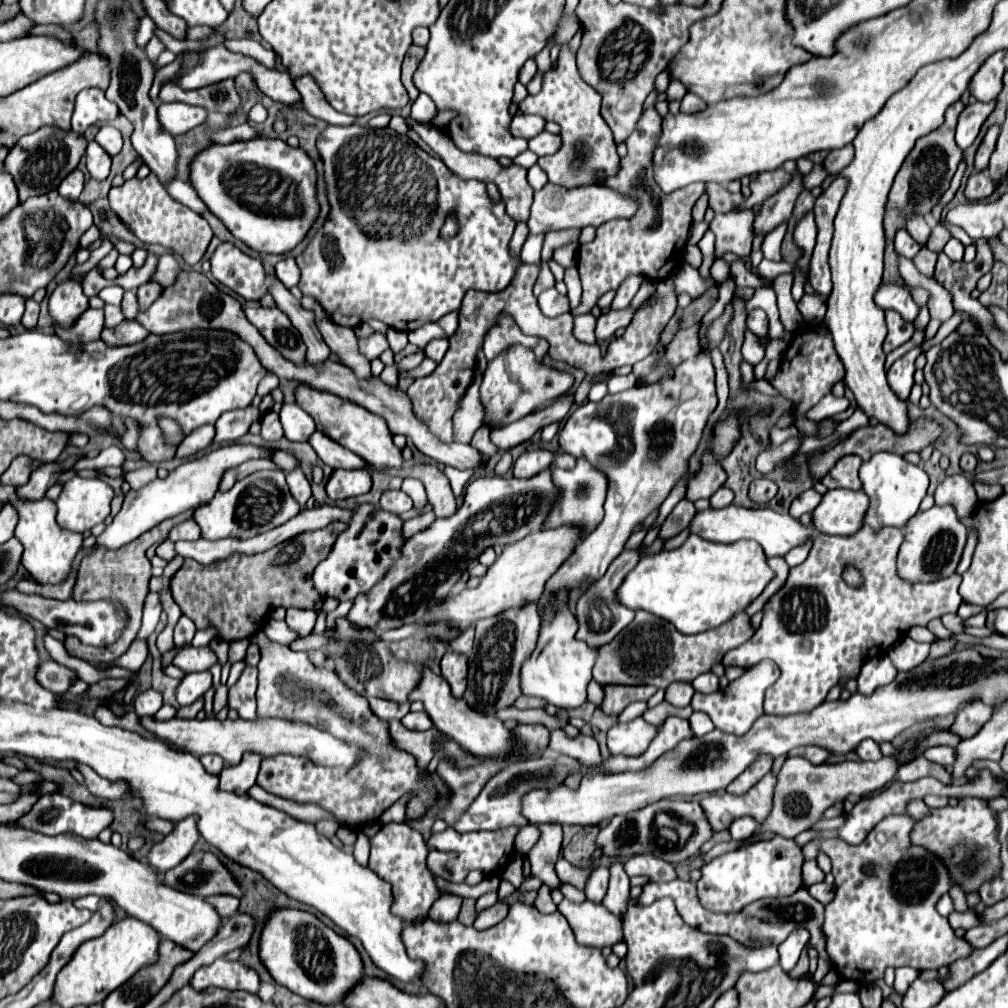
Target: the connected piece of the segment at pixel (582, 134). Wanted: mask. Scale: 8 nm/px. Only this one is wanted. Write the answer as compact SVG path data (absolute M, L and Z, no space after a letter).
M563 44L557 68L549 70L543 76L541 92L537 96L527 96L519 104L519 110L525 114L539 114L545 120L553 120L561 124L563 146L559 148L557 154L539 158L539 166L547 172L551 184L577 188L585 184L597 184L605 176L617 172L619 168L617 148L609 126L599 114L599 106L601 106L601 96L581 80L575 64L575 54L569 50L567 44Z

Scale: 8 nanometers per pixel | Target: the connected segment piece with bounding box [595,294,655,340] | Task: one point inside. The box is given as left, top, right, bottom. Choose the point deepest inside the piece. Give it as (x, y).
(607, 324)

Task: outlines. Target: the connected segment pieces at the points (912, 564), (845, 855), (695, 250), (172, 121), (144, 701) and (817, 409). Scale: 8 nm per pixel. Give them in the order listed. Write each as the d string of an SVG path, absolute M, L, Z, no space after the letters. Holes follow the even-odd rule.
M933 506L913 516L905 526L905 540L897 556L897 574L909 582L935 582L955 572L963 546L967 542L967 528L959 522L951 506Z
M893 814L893 816L885 816L867 834L867 838L857 846L851 846L841 838L813 840L807 846L803 846L805 860L817 858L819 850L823 850L831 858L831 866L833 866L831 874L835 876L837 892L835 892L835 900L825 906L823 934L827 936L827 952L833 958L839 976L847 978L847 980L855 980L861 986L871 984L877 978L883 978L883 972L887 966L893 966L893 968L911 966L917 970L925 970L925 968L937 970L937 968L953 964L965 956L971 956L975 950L965 938L955 936L947 918L943 918L935 910L937 900L945 892L949 892L951 880L949 880L949 874L945 872L945 866L941 864L941 860L933 858L929 850L909 844L909 832L913 830L913 824L915 824L915 820L911 816ZM869 862L875 866L873 876L863 874L863 866Z
M687 246L685 248L685 258L687 258L687 262L689 264L693 264L695 268L699 268L701 266L701 260L703 260L703 254L701 254L701 250L699 250L699 246Z
M171 102L171 104L161 104L159 106L159 120L161 126L177 136L183 134L207 120L207 110L201 106L189 106L183 102Z
M153 688L139 692L133 700L133 710L137 716L153 716L161 706L163 706L163 696Z
M829 394L829 396L825 396L819 404L815 404L813 408L809 408L809 410L805 412L805 418L807 418L807 420L813 420L813 422L821 422L823 418L835 416L835 414L847 410L847 408L849 408L849 400L847 400L845 396L843 396L843 398L837 398L837 396L833 396L833 394Z

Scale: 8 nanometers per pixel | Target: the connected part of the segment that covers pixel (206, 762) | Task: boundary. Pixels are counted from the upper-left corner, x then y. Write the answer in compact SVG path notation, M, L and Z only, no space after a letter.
M207 754L207 756L203 756L203 758L201 758L201 764L203 764L205 770L211 772L211 774L219 774L221 768L225 766L223 760L221 760L221 756L215 756L215 754Z

